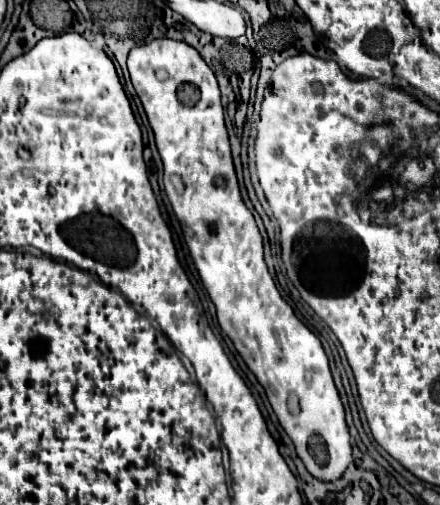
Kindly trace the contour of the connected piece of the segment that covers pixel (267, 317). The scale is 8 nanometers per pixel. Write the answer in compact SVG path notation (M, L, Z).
M159 38L133 48L127 58L127 68L135 92L139 94L139 100L145 108L147 120L155 132L155 144L165 170L165 192L171 200L175 216L181 222L185 242L191 250L191 258L199 270L203 286L207 288L217 308L219 326L231 338L233 346L237 348L249 370L263 386L281 428L293 440L297 456L303 460L309 474L321 482L339 480L347 466L353 462L351 436L345 424L345 410L333 384L329 360L319 338L295 316L293 308L281 298L263 260L263 238L259 234L253 214L247 210L239 192L229 148L229 136L223 122L221 92L213 70L205 64L205 60L195 48L169 38Z

